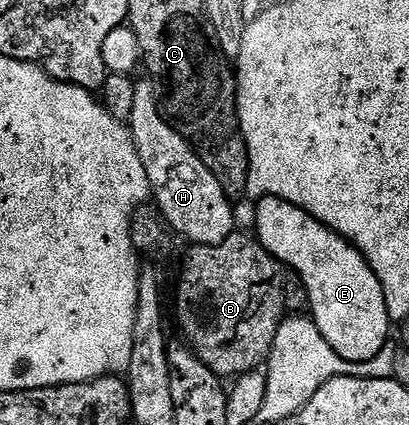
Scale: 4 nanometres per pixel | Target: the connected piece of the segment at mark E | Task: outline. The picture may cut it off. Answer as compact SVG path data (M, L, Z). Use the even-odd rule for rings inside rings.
M260 198L257 199L255 206L258 206L254 210L254 226L258 229L256 231L258 241L277 262L282 263L283 267L298 274L304 288L308 288L309 313L312 315L316 328L323 334L324 340L344 360L371 361L384 348L386 340L391 337L392 319L386 307L380 280L372 272L372 268L366 262L366 257L342 235L329 230L323 222L316 220L296 204L279 198Z

